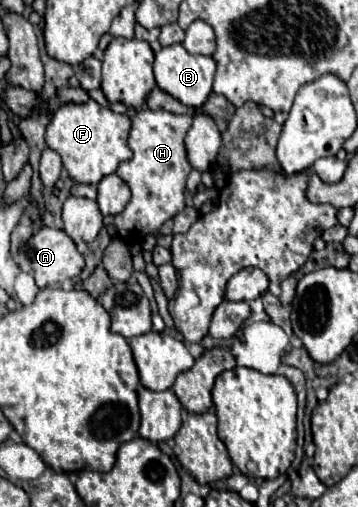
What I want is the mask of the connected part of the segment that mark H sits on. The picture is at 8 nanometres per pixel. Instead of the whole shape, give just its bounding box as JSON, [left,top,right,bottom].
[114,109,192,245]

